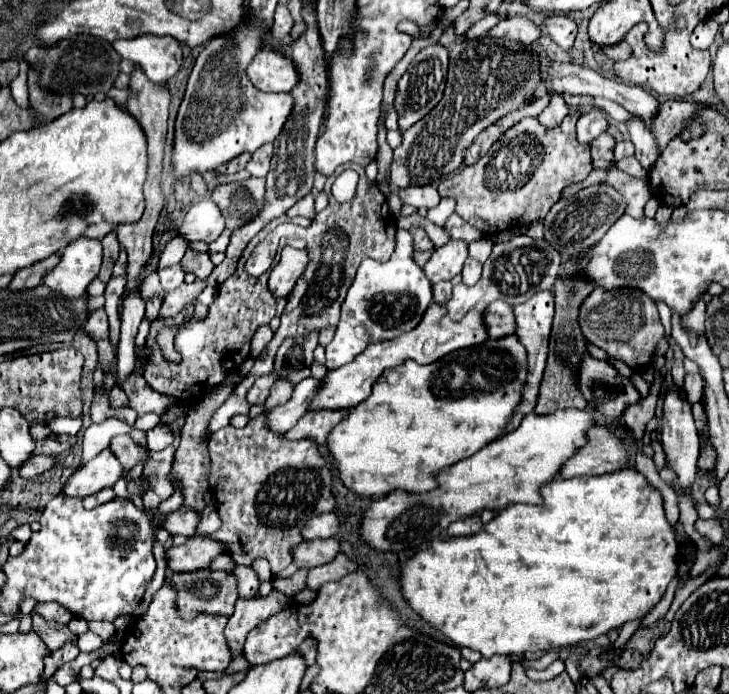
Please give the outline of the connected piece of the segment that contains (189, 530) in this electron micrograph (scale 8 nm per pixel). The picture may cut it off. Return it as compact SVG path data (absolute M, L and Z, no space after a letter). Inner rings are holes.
M180 508L174 510L172 514L168 514L168 518L164 518L162 528L166 532L174 534L182 534L182 536L192 536L196 532L196 524L200 520L200 514L190 510L190 508Z

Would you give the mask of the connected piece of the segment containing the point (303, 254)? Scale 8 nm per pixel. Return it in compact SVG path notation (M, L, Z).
M286 246L280 254L280 262L272 268L270 278L268 278L268 288L274 296L288 296L290 290L294 288L296 280L304 274L308 266L308 250L296 250Z

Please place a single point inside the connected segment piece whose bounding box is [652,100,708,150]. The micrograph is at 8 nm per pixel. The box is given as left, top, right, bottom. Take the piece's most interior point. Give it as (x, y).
(673, 115)

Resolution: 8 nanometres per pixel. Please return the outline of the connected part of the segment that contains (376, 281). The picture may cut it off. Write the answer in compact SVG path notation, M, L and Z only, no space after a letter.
M398 230L396 250L388 262L366 258L358 266L356 278L342 304L342 316L336 328L336 336L326 346L326 366L330 370L352 362L368 344L396 338L418 326L432 300L432 284L424 276L422 268L412 260L412 252L414 248L410 232Z

